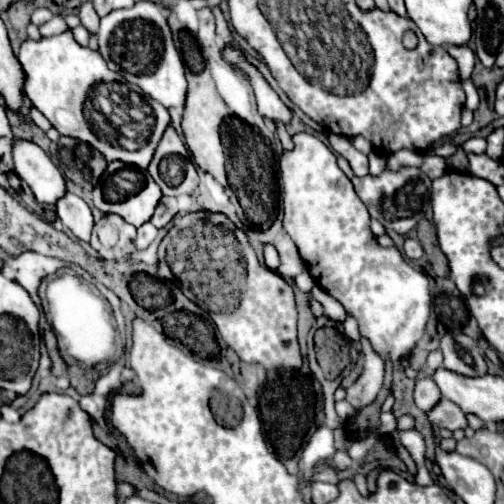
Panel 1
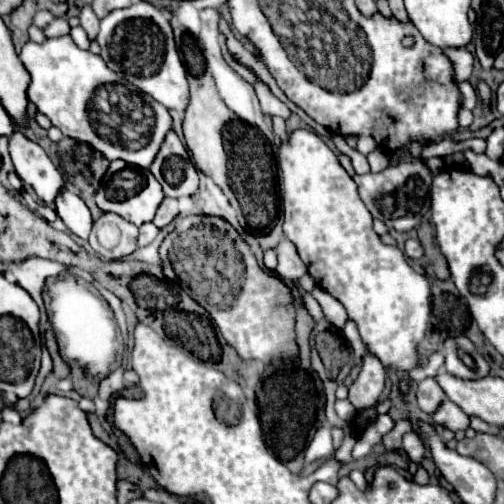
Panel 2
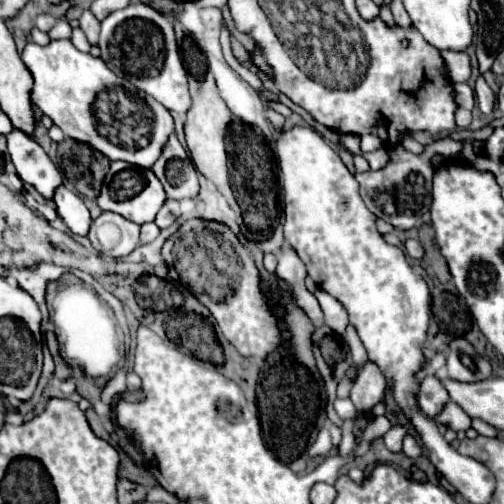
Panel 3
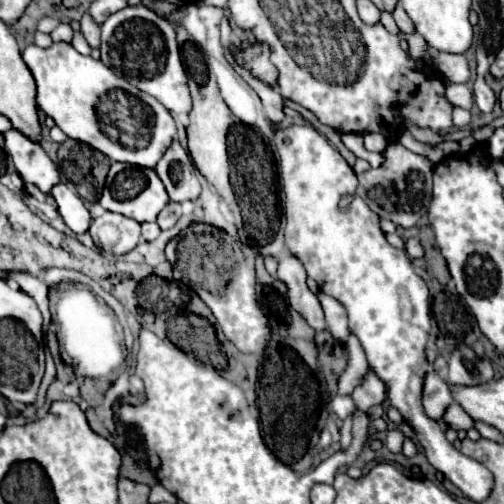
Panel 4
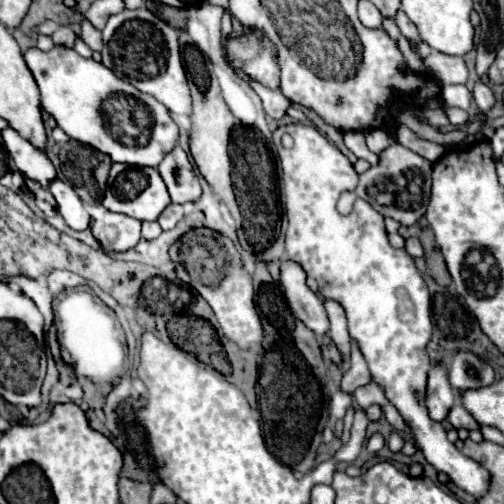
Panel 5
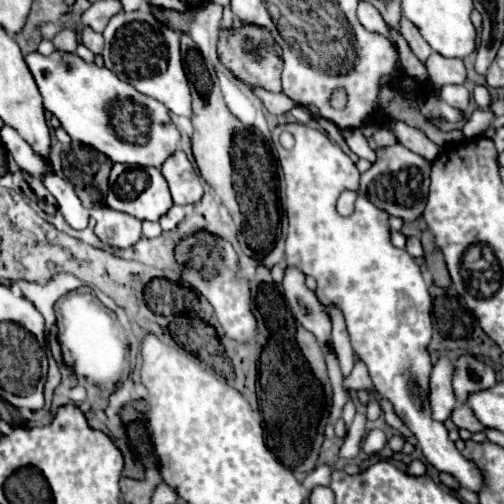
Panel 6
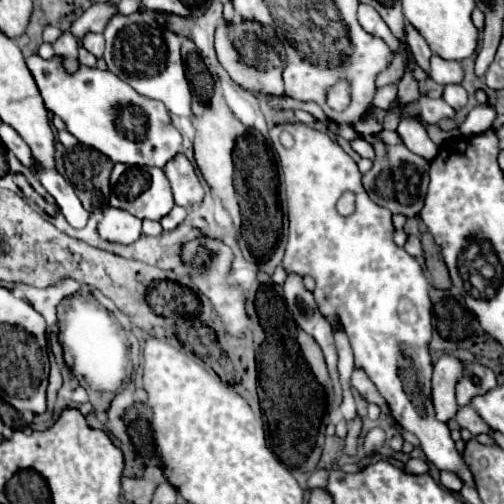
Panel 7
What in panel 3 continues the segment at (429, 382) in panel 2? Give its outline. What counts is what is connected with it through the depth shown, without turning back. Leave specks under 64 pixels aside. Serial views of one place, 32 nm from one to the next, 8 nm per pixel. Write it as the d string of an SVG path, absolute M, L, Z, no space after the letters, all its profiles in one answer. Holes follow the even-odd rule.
M426 376L420 382L418 388L418 406L426 416L436 416L440 408L448 402L448 392L444 392L444 386L436 376Z

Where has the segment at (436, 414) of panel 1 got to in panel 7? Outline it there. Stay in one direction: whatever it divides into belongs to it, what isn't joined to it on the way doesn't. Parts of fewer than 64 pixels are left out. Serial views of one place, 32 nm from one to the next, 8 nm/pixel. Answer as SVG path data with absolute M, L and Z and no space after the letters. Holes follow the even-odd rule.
M462 406L462 408L458 408L454 420L460 424L460 428L470 430L474 436L476 436L476 434L482 434L482 432L484 432L484 434L490 434L490 432L492 432L492 430L488 428L488 424L484 424L484 422L480 420L480 416L476 416L476 410L474 410L472 406Z

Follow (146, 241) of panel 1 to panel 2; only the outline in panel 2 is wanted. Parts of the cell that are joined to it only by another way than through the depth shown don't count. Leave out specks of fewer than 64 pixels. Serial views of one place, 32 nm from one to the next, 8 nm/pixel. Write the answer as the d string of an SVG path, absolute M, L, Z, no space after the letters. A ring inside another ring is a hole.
M152 222L142 224L142 226L140 226L140 234L138 234L138 246L140 246L140 248L142 248L142 246L148 246L156 236L158 236L158 228L156 228Z

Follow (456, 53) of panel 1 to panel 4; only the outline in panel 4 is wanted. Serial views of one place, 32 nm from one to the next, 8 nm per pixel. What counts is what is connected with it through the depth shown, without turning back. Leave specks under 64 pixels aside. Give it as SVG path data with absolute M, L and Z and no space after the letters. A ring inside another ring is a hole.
M434 52L434 68L444 76L446 84L452 82L468 82L470 68L464 54L450 54L450 52Z

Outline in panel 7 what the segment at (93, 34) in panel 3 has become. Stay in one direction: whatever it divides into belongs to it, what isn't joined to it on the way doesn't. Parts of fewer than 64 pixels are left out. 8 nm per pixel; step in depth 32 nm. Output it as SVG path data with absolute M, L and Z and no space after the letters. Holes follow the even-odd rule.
M88 32L82 38L82 46L86 50L90 50L96 58L102 58L102 52L104 52L104 36L102 34L94 34L94 32Z

